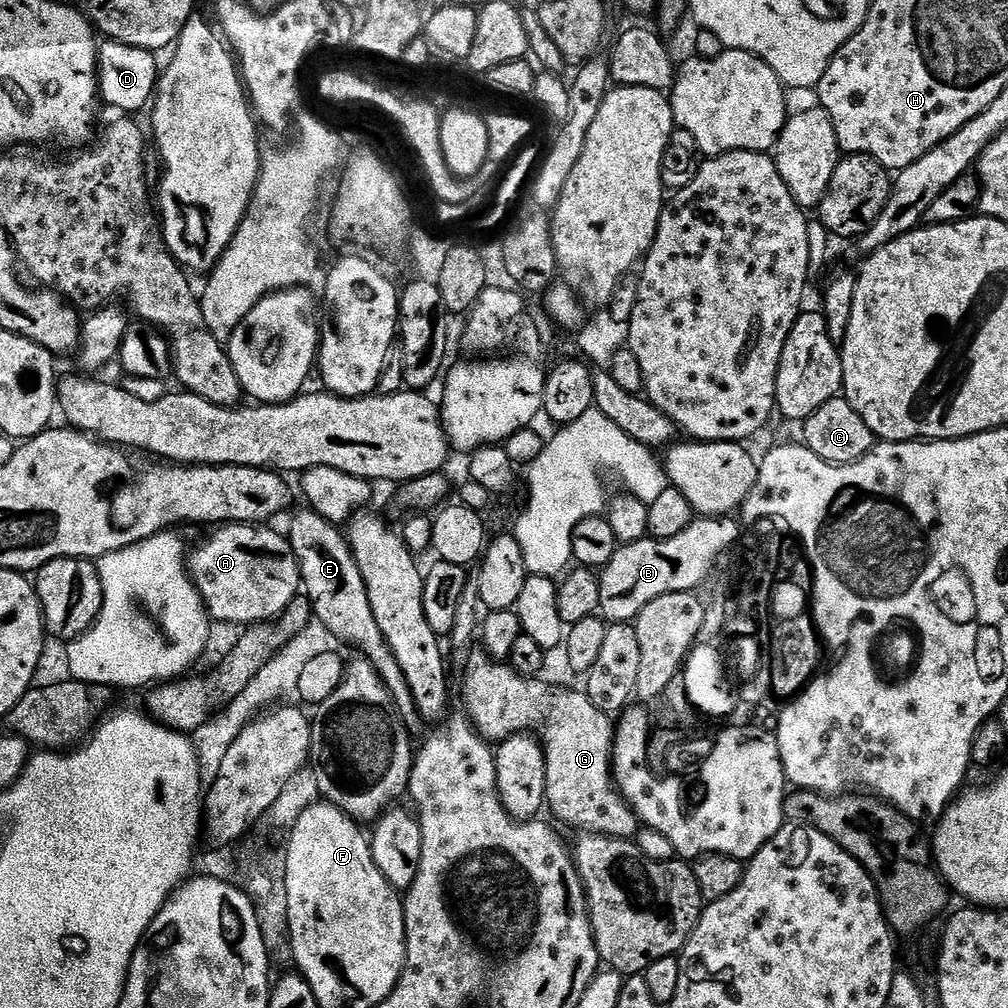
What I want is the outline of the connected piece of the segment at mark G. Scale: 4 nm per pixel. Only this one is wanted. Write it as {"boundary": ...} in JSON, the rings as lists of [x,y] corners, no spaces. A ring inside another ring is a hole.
{"boundary":[[[483,658],[484,660],[476,660],[472,664],[472,669],[464,676],[464,708],[472,725],[476,727],[477,732],[489,742],[501,742],[506,739],[510,739],[511,736],[516,733],[523,733],[525,730],[536,730],[534,728],[540,727],[544,731],[542,735],[542,743],[545,754],[545,768],[546,768],[546,788],[545,794],[547,796],[547,803],[552,804],[552,812],[561,820],[564,824],[569,824],[572,828],[581,828],[581,833],[587,834],[593,832],[599,836],[616,836],[620,840],[632,840],[636,833],[640,831],[642,825],[636,816],[635,810],[625,802],[623,796],[614,787],[614,781],[612,779],[612,743],[616,741],[616,729],[614,727],[614,720],[609,713],[600,712],[598,706],[594,706],[594,702],[590,702],[587,691],[580,690],[580,692],[571,692],[568,688],[556,688],[552,692],[552,688],[548,684],[543,684],[543,679],[529,678],[526,676],[520,676],[513,670],[511,664],[507,662],[501,662],[493,660],[491,658]]]}

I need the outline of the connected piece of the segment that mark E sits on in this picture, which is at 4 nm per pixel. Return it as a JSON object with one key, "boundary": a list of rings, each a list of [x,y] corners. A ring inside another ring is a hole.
{"boundary":[[[307,506],[301,508],[301,512],[292,516],[286,539],[300,571],[303,595],[311,602],[313,613],[329,628],[331,634],[345,645],[353,644],[360,651],[357,653],[372,663],[378,678],[382,678],[390,698],[396,703],[404,725],[416,730],[416,727],[421,727],[422,721],[410,694],[406,674],[402,674],[402,668],[398,666],[398,660],[382,634],[382,626],[378,626],[378,618],[374,618],[374,610],[370,610],[366,582],[362,582],[362,570],[358,570],[358,562],[352,547],[348,545],[347,535],[314,509]]]}

